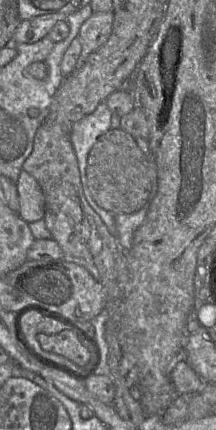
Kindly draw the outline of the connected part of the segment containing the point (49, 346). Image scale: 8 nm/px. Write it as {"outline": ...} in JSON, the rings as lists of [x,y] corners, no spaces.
{"outline":[[[71,329],[53,335],[39,332],[36,339],[43,350],[61,355],[77,366],[84,366],[90,361],[87,347],[78,340]]]}

